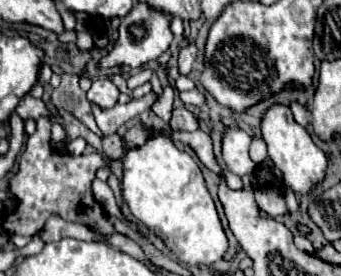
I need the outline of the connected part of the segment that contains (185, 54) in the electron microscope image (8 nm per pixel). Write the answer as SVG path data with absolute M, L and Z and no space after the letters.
M189 43L181 49L178 56L179 75L189 75L189 71L193 69L193 61L197 57L197 47L195 43Z

